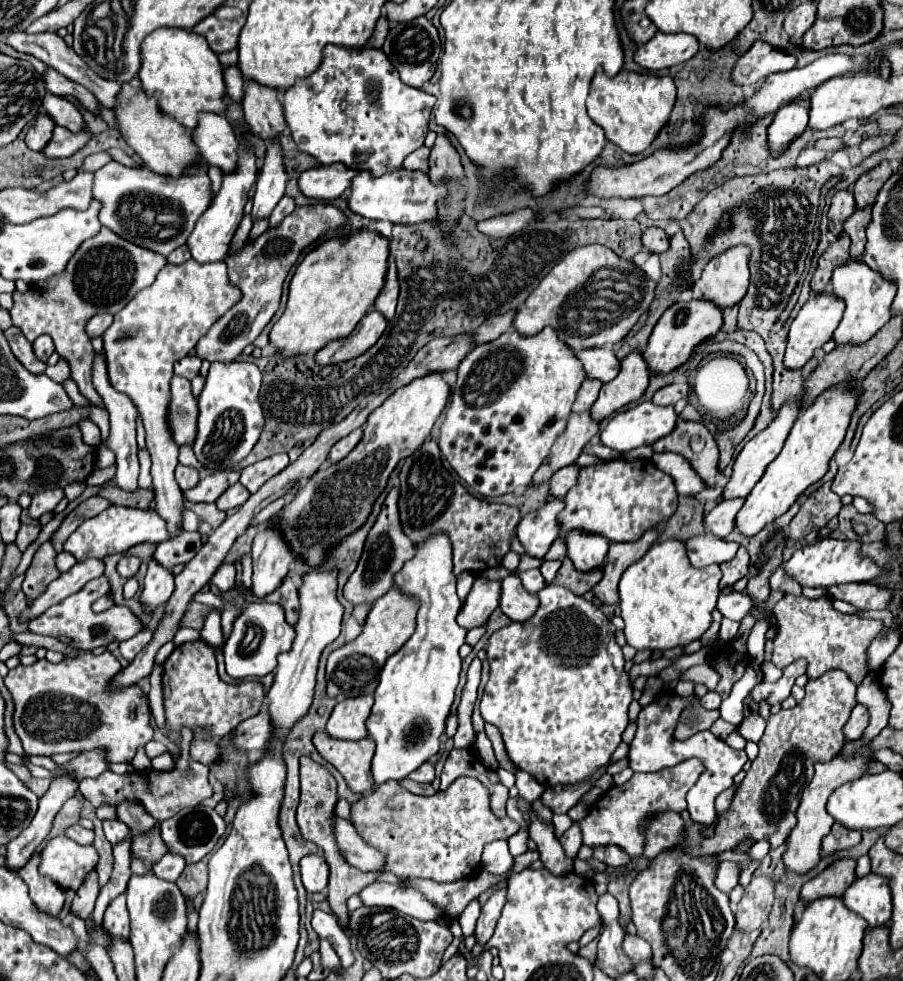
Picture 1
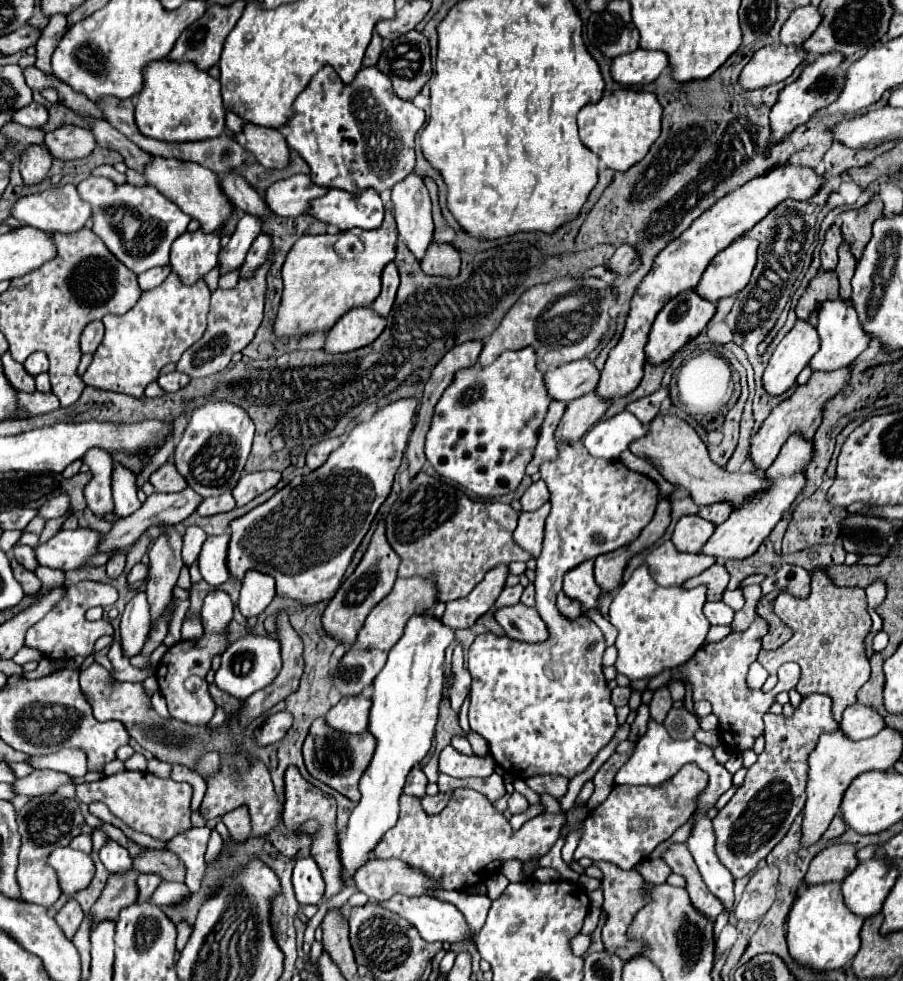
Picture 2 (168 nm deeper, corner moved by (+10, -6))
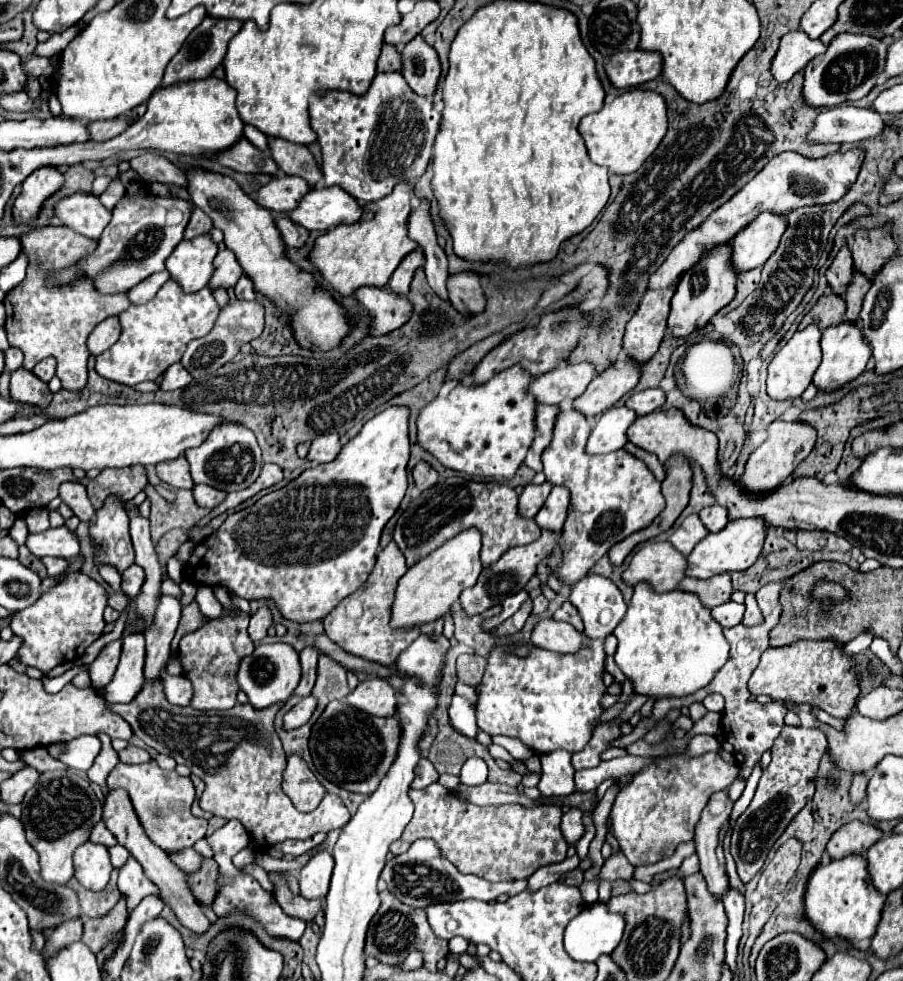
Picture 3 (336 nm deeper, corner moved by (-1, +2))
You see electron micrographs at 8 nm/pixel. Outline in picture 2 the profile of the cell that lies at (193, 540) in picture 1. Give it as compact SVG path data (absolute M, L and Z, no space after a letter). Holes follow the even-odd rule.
M137 563L137 565L131 569L131 573L127 575L127 579L129 579L129 583L137 583L137 581L143 581L147 575L149 575L149 565Z

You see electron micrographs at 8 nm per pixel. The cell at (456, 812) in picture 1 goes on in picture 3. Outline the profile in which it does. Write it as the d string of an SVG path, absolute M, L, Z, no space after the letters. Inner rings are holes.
M432 783L432 785L428 785L428 787L420 789L420 791L410 789L410 793L408 793L408 795L410 795L410 799L412 799L412 803L414 803L414 817L412 817L412 821L406 825L406 829L404 829L402 837L400 837L400 839L396 839L396 841L390 845L390 851L392 851L394 855L400 855L400 853L408 851L408 849L410 849L410 845L412 845L416 839L434 839L436 843L440 843L440 849L442 849L444 857L448 857L448 859L456 865L456 869L458 869L460 873L476 875L476 877L482 877L482 879L492 881L492 883L494 883L494 881L516 881L516 879L528 879L528 877L530 877L536 869L540 869L540 867L544 867L544 865L558 863L558 861L564 861L564 859L566 859L568 845L566 845L566 841L564 841L564 837L562 837L562 833L560 833L560 817L562 817L562 809L556 809L554 805L536 805L536 807L500 805L500 807L484 807L484 809L480 809L478 805L472 805L472 803L466 803L464 799L460 799L454 791L444 789L440 783Z

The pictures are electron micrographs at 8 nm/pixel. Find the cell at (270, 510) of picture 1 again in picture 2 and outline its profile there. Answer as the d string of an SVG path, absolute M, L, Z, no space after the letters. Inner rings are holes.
M229 533L207 537L203 543L201 555L199 555L199 569L203 579L217 587L229 577L229 567L227 567L227 551L229 551Z

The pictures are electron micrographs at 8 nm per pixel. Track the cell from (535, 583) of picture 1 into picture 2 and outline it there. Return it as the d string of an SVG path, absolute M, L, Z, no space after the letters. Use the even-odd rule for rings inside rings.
M519 583L519 585L513 585L513 587L505 587L505 589L501 591L501 595L497 597L495 607L505 607L505 605L515 605L515 603L519 603L521 593L523 593L523 585L521 585L521 583Z

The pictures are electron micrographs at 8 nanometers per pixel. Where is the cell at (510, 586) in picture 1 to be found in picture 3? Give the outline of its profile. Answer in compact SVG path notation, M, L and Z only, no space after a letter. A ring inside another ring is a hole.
M544 619L534 627L532 645L554 653L578 653L582 649L582 633L568 623Z

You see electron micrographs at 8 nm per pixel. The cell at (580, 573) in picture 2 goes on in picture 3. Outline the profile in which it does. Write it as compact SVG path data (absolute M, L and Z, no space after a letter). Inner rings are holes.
M600 575L582 577L570 593L570 603L584 621L588 639L606 639L626 615L626 603L618 587Z

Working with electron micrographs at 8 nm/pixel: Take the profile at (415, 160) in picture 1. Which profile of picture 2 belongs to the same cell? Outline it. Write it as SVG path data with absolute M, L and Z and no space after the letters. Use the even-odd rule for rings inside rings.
M413 171L391 189L399 239L421 261L433 239L431 199L423 179Z

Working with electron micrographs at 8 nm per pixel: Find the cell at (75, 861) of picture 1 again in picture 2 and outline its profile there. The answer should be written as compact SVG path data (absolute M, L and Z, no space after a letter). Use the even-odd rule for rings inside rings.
M57 847L47 859L47 865L55 869L61 891L71 897L73 893L85 889L93 879L95 865L83 851L73 851L71 847Z

